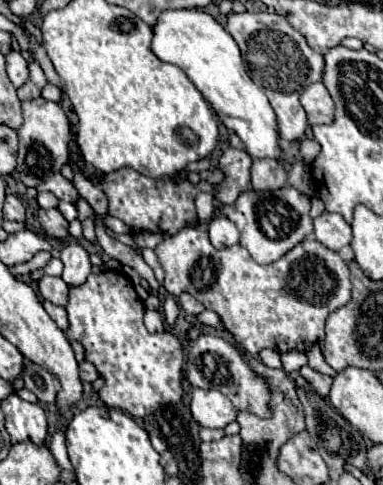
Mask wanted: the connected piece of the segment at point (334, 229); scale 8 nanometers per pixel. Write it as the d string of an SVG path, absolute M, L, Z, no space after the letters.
M323 212L319 218L313 220L313 226L315 226L315 230L313 230L315 240L335 252L339 252L343 246L347 246L353 238L351 226L343 220L343 216L337 216L337 214Z

